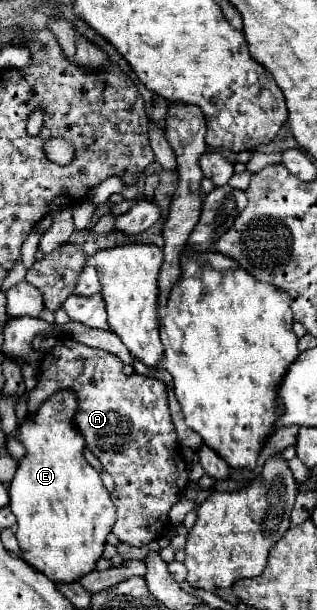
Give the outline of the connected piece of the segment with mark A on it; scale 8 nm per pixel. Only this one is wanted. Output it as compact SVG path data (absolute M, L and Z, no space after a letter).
M69 337L57 339L57 345L41 357L39 369L39 383L27 397L29 415L57 391L75 391L77 413L73 423L85 437L85 447L115 481L111 499L117 507L117 523L113 533L121 543L133 547L159 539L169 527L171 507L189 483L189 469L181 459L181 447L167 407L165 383L137 373L125 375L123 363L115 355L91 349Z

